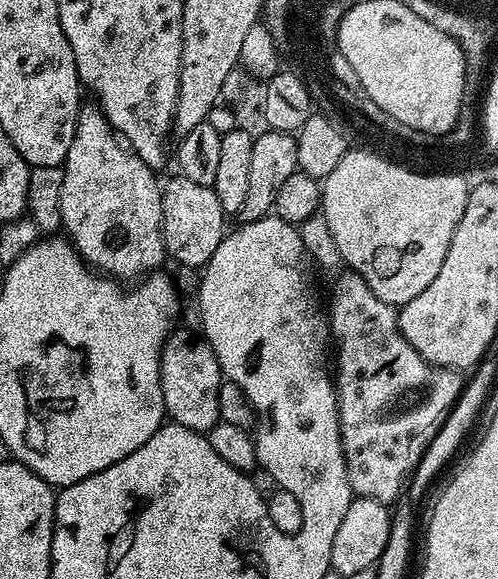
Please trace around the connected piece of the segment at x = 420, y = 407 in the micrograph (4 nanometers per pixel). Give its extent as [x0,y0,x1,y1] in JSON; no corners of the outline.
[328,272,464,507]

